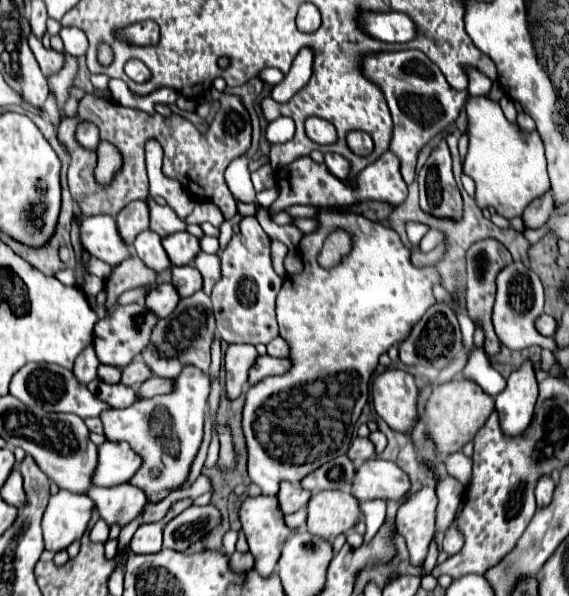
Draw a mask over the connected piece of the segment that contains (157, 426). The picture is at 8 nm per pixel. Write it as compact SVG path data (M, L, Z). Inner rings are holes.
M185 366L183 372L175 378L175 390L171 394L141 400L141 408L145 408L145 414L139 416L143 418L141 428L131 430L127 438L113 438L127 440L133 446L133 450L143 456L143 466L131 478L129 484L135 484L141 490L145 490L147 500L159 502L171 490L185 482L191 462L203 440L203 418L208 409L209 394L210 382L207 374L203 374L195 366ZM153 450L157 450L157 454L151 454Z

